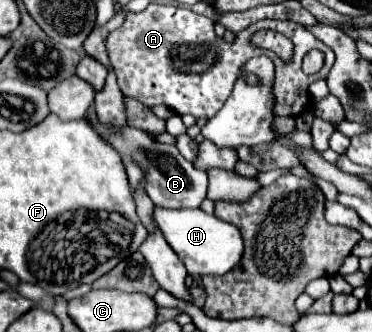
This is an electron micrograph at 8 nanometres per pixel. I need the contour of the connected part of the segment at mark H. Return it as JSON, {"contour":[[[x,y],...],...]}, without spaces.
{"contour":[[[161,209],[155,211],[155,221],[159,229],[163,231],[167,243],[171,249],[179,255],[179,259],[185,263],[189,275],[225,275],[237,263],[243,255],[243,239],[237,227],[231,223],[225,223],[217,219],[215,215],[207,215],[201,209]]]}

